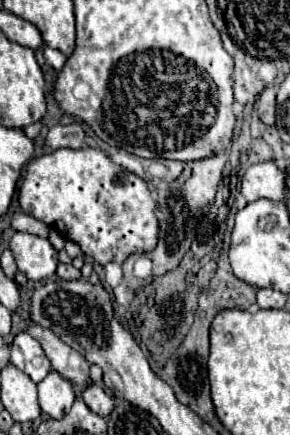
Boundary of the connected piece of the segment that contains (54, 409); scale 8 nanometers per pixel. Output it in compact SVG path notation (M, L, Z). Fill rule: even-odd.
M51 371L39 385L39 407L49 419L63 419L75 401L73 385L59 373Z

